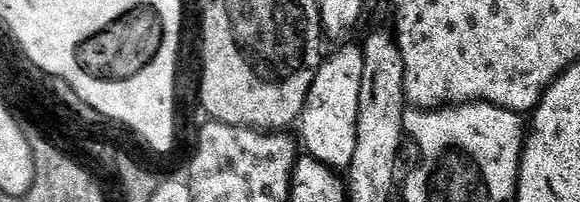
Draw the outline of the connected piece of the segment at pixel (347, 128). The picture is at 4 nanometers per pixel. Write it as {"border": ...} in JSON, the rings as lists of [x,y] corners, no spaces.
{"border":[[[351,42],[345,43],[342,46],[345,48],[340,49],[334,56],[330,57],[329,60],[327,57],[327,59],[321,63],[320,69],[316,72],[314,82],[310,86],[310,94],[306,98],[304,109],[302,110],[302,114],[300,115],[300,119],[298,121],[298,129],[300,128],[301,136],[299,136],[299,139],[302,141],[302,144],[302,139],[304,139],[304,144],[306,147],[308,147],[306,148],[307,155],[324,164],[325,167],[333,170],[347,170],[351,166],[351,159],[354,158],[355,143],[358,140],[359,95],[362,91],[362,51],[359,47],[357,47],[357,45],[355,48],[355,46],[350,43]]]}

